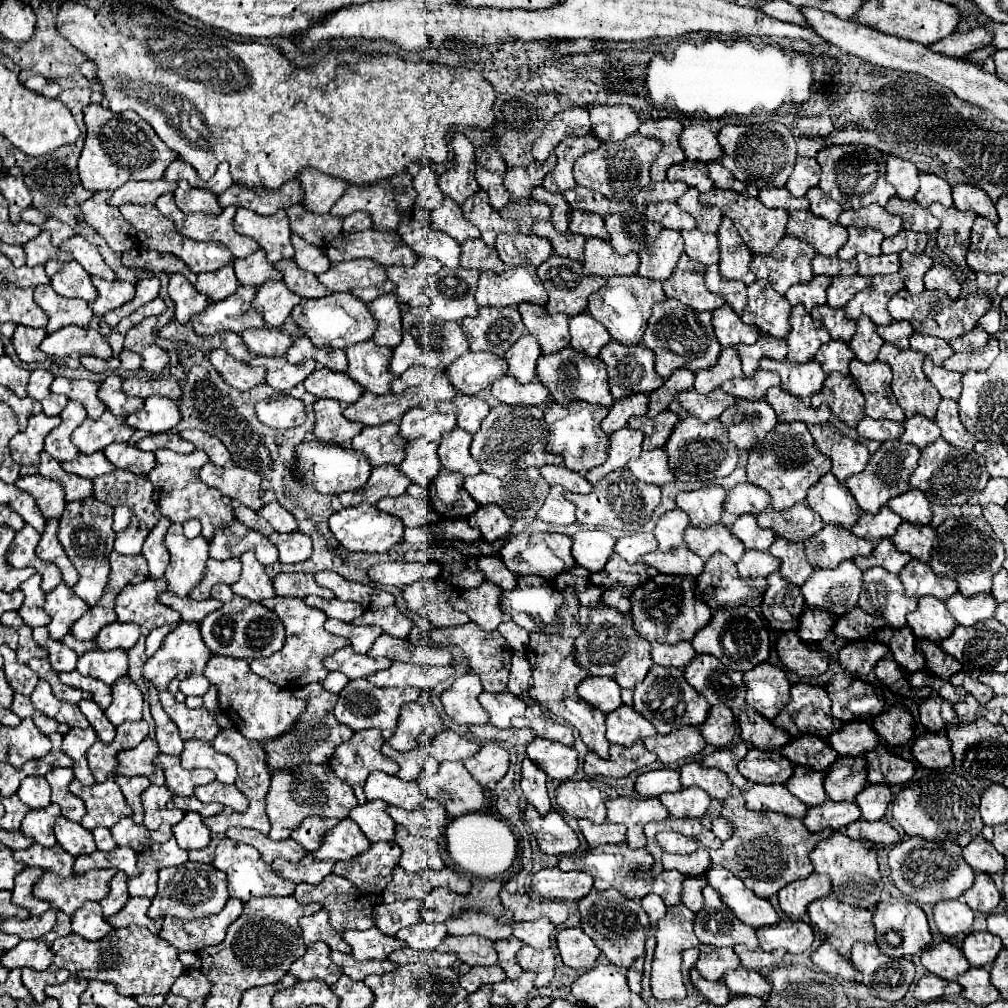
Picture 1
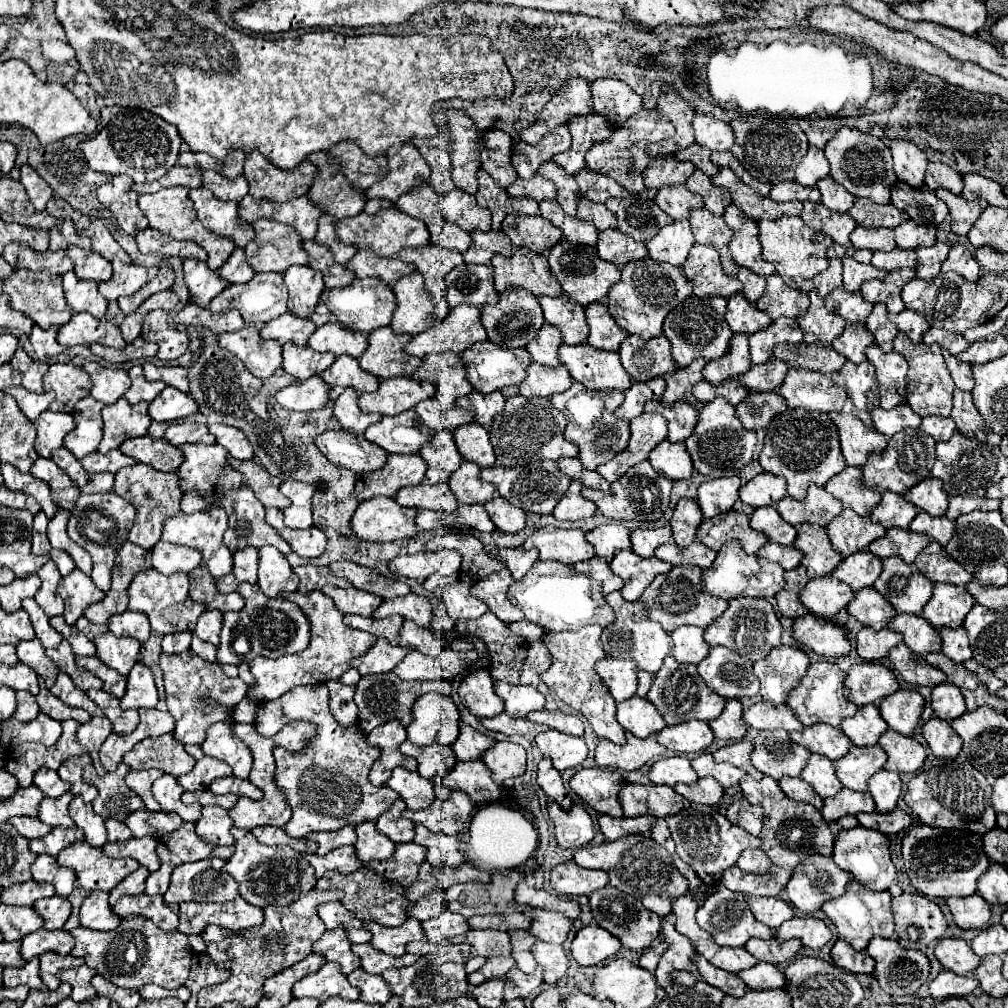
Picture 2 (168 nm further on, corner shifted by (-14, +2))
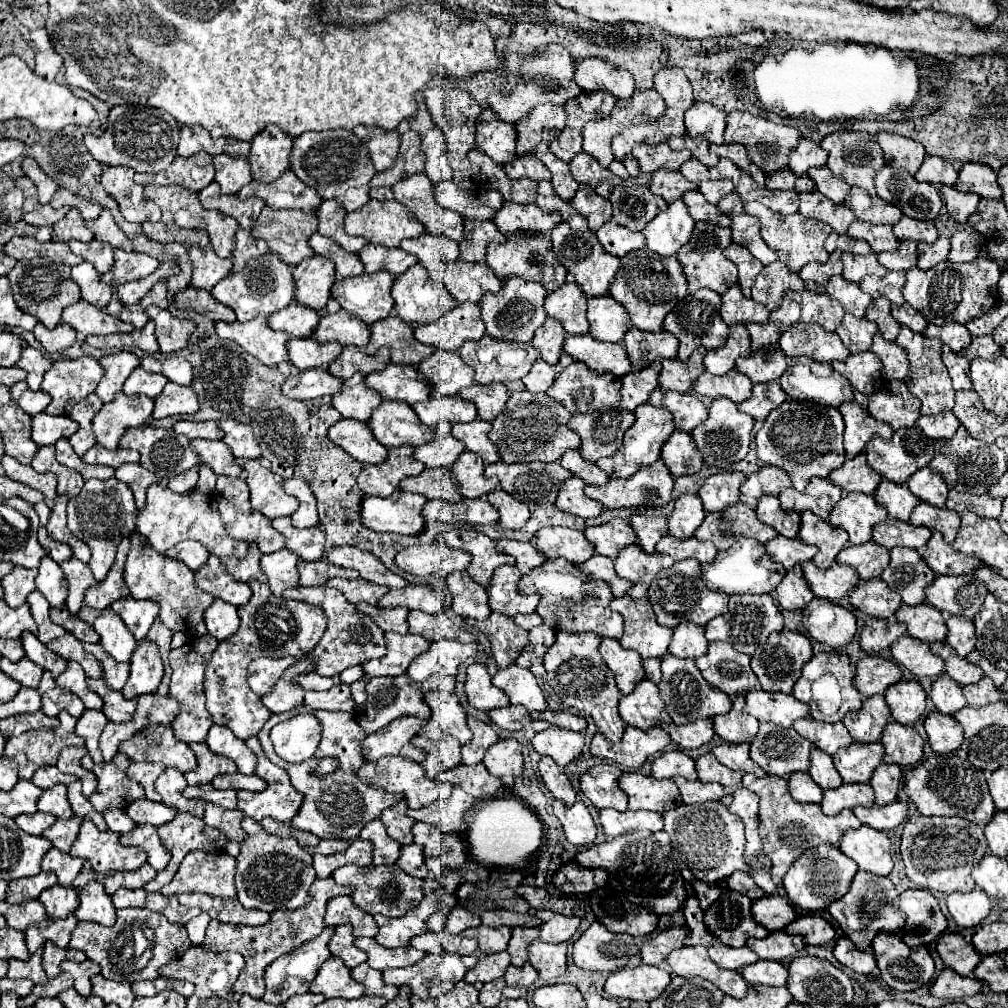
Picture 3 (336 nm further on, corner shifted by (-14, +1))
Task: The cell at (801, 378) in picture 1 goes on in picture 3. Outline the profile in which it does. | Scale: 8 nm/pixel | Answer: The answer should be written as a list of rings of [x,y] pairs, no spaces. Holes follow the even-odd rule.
[[[797,322],[789,326],[781,334],[779,346],[783,348],[787,358],[809,356],[815,358],[817,362],[833,362],[845,360],[849,356],[847,346],[839,340],[835,332],[829,332],[819,324],[807,322]]]

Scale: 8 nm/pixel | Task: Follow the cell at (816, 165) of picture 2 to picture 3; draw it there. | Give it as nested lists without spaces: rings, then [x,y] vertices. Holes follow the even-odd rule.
[[[801,138],[799,144],[793,148],[793,152],[789,154],[787,166],[795,174],[805,174],[805,170],[809,170],[811,166],[823,166],[825,162],[827,162],[827,152],[817,142]]]

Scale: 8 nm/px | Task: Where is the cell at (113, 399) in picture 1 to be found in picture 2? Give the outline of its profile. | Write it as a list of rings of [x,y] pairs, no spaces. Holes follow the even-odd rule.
[[[135,365],[129,369],[129,379],[131,379],[131,387],[129,391],[125,393],[125,399],[131,401],[131,405],[135,403],[151,403],[167,385],[163,385],[161,381],[157,383],[149,383],[145,377],[143,377],[143,367],[141,365]]]

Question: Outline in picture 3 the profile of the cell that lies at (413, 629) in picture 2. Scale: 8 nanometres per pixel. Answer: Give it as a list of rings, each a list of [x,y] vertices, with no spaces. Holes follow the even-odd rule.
[[[411,610],[409,612],[409,632],[423,636],[427,632],[427,626],[431,620],[433,620],[433,614],[427,614],[421,610]]]

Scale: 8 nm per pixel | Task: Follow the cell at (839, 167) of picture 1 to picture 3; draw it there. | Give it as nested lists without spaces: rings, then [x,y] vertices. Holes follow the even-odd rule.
[[[831,132],[821,140],[821,148],[825,148],[829,152],[827,158],[827,168],[835,174],[835,176],[843,176],[845,182],[849,186],[859,186],[869,194],[875,194],[875,186],[873,186],[873,176],[875,170],[879,170],[879,166],[883,166],[883,152],[881,146],[875,142],[875,138],[871,134],[865,132]]]

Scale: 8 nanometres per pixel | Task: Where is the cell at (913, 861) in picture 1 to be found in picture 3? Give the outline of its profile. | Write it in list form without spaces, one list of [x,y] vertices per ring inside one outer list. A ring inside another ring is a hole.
[[[919,814],[909,818],[903,828],[901,858],[905,862],[907,878],[929,892],[971,892],[975,888],[971,872],[987,852],[989,846],[983,828],[957,816],[939,818]]]

